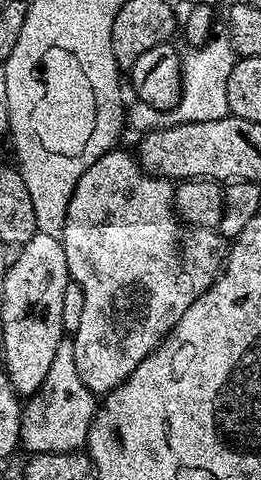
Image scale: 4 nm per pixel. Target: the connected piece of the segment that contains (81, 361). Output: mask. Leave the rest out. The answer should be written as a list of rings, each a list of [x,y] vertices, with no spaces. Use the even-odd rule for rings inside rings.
[[[120,148],[108,150],[104,156],[100,156],[100,160],[96,160],[96,164],[92,164],[92,168],[88,168],[88,172],[84,172],[84,176],[80,178],[72,194],[60,239],[71,279],[76,283],[76,286],[78,282],[79,288],[82,289],[82,311],[78,314],[78,331],[74,334],[72,353],[76,356],[76,366],[84,384],[95,396],[104,396],[123,382],[160,345],[162,339],[174,329],[180,316],[184,316],[184,312],[188,312],[192,303],[204,293],[220,273],[219,235],[208,230],[192,230],[179,225],[172,209],[174,190],[171,185],[167,181],[146,175],[131,155],[130,159],[120,150]]]

